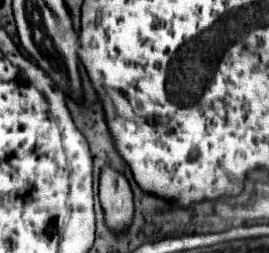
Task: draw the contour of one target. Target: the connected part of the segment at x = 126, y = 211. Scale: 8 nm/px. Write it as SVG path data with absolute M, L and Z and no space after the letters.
M106 164L100 172L100 204L106 214L106 222L110 228L124 230L132 222L134 204L132 190L124 174Z

